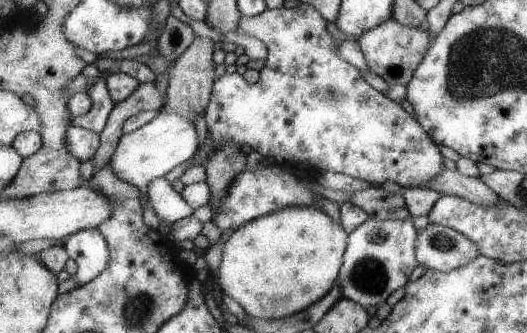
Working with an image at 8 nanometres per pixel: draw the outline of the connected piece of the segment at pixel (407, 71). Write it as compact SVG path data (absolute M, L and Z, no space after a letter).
M388 18L380 25L374 26L365 33L361 33L355 41L361 49L368 70L381 77L389 86L394 84L406 85L411 80L419 61L430 48L434 36L429 29L420 26L403 26L399 21Z

